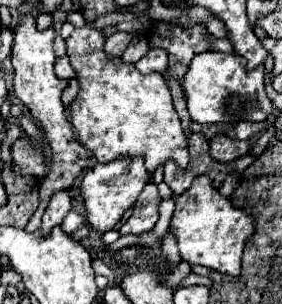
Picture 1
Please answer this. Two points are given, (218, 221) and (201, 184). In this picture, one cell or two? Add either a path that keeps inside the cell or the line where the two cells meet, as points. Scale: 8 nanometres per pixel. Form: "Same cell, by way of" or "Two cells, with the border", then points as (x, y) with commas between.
Same cell, by way of (203, 203)

